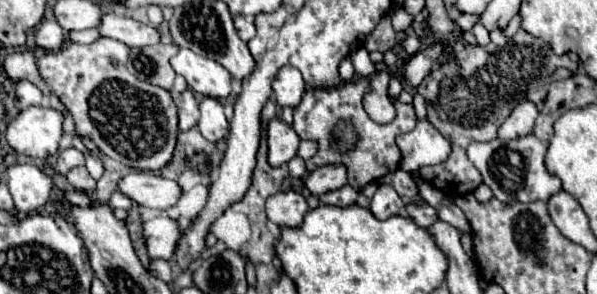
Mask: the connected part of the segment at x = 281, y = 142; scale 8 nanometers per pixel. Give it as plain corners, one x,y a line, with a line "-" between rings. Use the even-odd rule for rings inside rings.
272,119
268,125
268,163
280,167
296,157
300,137
296,131
280,119

